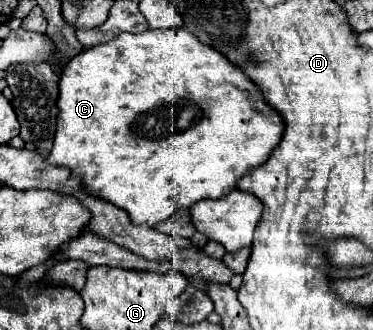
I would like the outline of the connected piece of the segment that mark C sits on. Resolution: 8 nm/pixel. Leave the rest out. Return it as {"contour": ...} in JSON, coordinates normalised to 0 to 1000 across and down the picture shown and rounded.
{"contour":[[[458,85],[458,91],[389,91],[378,103],[346,103],[330,97],[308,121],[287,133],[265,133],[239,145],[233,158],[206,164],[190,188],[180,188],[180,212],[158,224],[158,297],[153,297],[158,345],[153,345],[153,406],[142,418],[142,448],[131,461],[131,491],[142,503],[180,503],[190,515],[190,533],[212,533],[223,552],[223,570],[239,576],[239,588],[255,588],[255,600],[276,600],[282,612],[308,618],[314,630],[335,636],[351,655],[351,673],[362,679],[394,679],[421,685],[426,673],[442,673],[458,661],[458,648],[480,630],[512,630],[523,612],[550,600],[598,600],[609,594],[641,539],[668,527],[668,515],[700,503],[727,455],[748,436],[759,406],[759,370],[748,345],[710,315],[694,267],[678,248],[662,248],[662,230],[646,224],[603,170],[592,170],[582,152],[539,133],[512,97],[496,85]]]}

